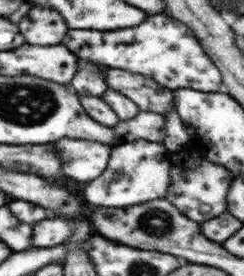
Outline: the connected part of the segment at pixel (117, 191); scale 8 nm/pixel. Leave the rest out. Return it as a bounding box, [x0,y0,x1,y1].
[84,139,170,207]

